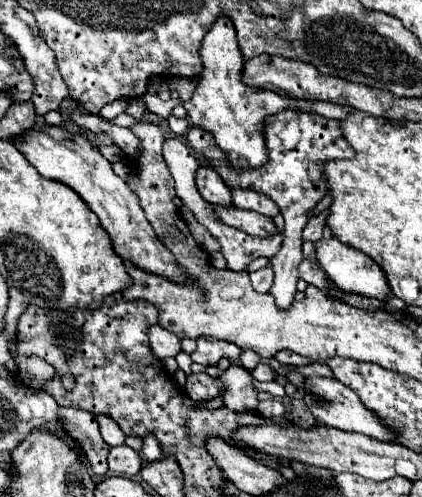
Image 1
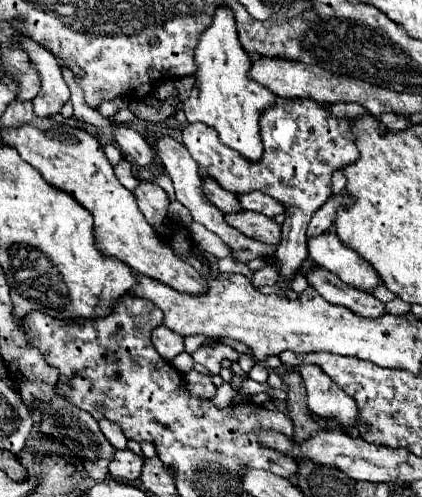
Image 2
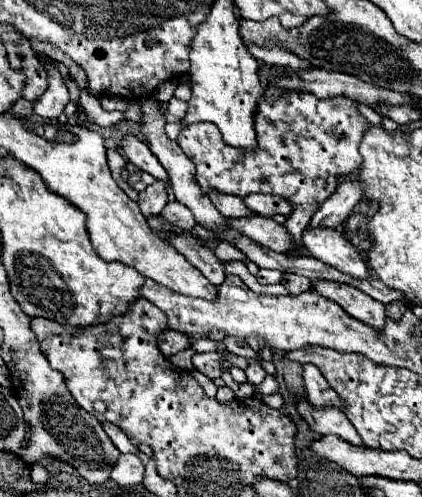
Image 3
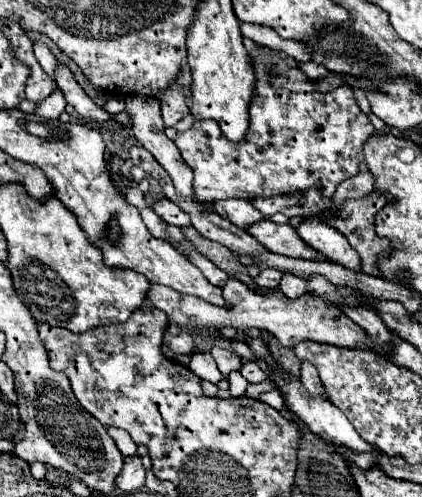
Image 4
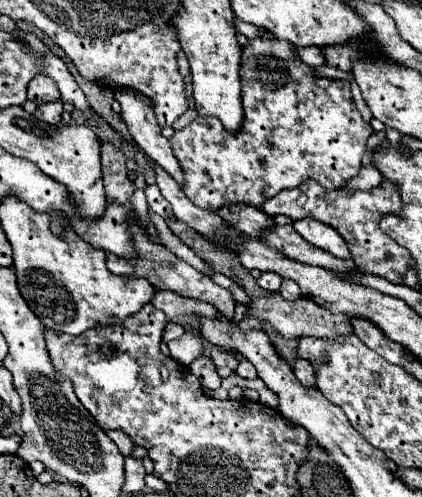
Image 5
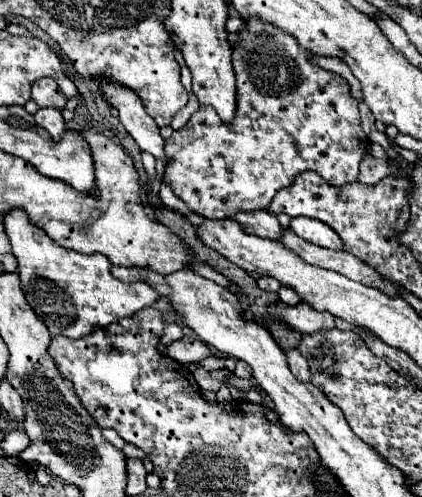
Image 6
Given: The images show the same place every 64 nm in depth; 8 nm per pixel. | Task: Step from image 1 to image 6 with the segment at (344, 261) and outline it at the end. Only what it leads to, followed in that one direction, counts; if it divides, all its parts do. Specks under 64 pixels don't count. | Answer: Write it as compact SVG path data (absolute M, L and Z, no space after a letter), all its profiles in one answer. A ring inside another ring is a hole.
M304 216L292 218L290 230L294 234L298 234L300 238L304 238L306 242L312 242L316 246L324 246L324 248L332 248L332 250L342 250L342 242L338 240L336 232L332 232L332 228L328 228L326 224L320 224L318 220L304 218Z

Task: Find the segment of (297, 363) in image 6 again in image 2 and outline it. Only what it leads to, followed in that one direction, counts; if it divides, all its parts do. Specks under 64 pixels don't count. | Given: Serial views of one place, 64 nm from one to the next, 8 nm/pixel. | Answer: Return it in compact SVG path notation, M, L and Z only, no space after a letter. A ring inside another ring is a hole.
M316 366L298 368L308 390L308 408L318 418L340 420L346 428L356 428L356 402L336 388L336 384Z

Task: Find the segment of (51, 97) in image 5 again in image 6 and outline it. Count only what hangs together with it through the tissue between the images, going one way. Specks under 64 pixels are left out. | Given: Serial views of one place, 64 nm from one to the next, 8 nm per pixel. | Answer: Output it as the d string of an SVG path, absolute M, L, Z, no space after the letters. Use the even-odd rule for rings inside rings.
M42 78L42 80L38 80L32 86L32 100L40 108L58 108L58 110L64 110L68 98L62 94L62 90L58 88L58 84L52 78Z

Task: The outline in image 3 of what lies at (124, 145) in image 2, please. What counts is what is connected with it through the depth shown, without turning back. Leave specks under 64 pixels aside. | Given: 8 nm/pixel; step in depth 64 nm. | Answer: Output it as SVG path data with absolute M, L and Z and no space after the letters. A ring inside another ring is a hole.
M126 136L126 138L124 138L124 152L126 152L128 160L130 160L136 168L152 174L156 180L162 180L162 182L170 184L166 170L160 166L160 162L154 158L154 154L150 152L150 148L146 148L146 144L144 144L142 140L138 140L138 138L134 138L134 136Z

